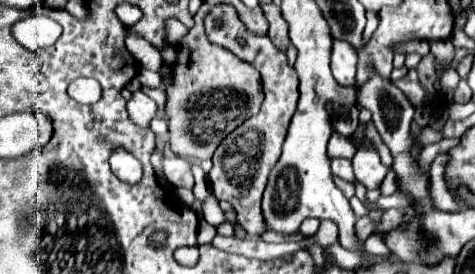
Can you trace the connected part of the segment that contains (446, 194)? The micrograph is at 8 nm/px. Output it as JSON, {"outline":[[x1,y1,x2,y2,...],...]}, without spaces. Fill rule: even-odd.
{"outline":[[443,151,443,153,439,153,435,159,433,159,433,163,431,163,431,200,433,201,433,205,437,207,437,209,441,209,442,211,459,211,459,207,455,207,455,203,453,203,453,199,451,199,451,194,447,188,447,183,445,183,445,165,447,165,447,161,449,161,449,157,447,157,447,151]]}

